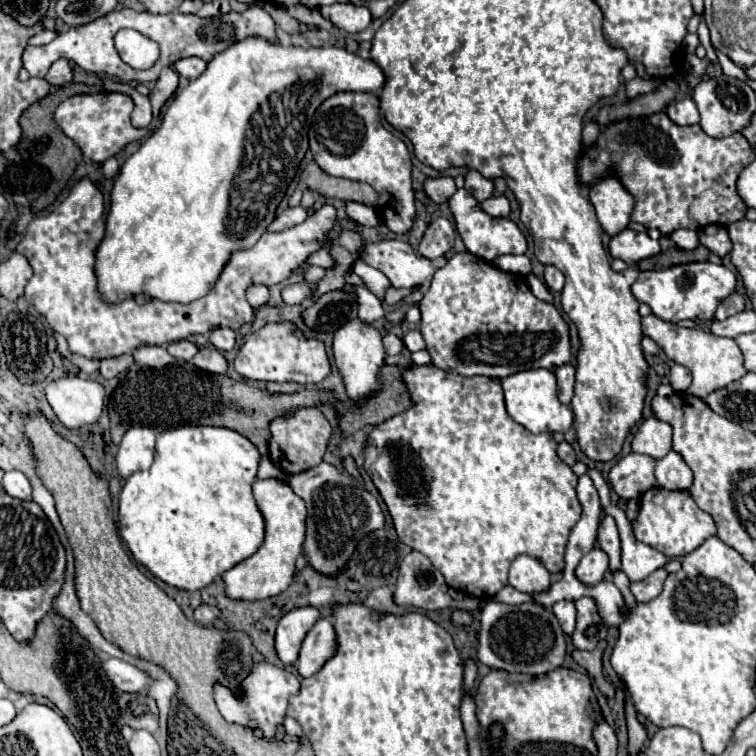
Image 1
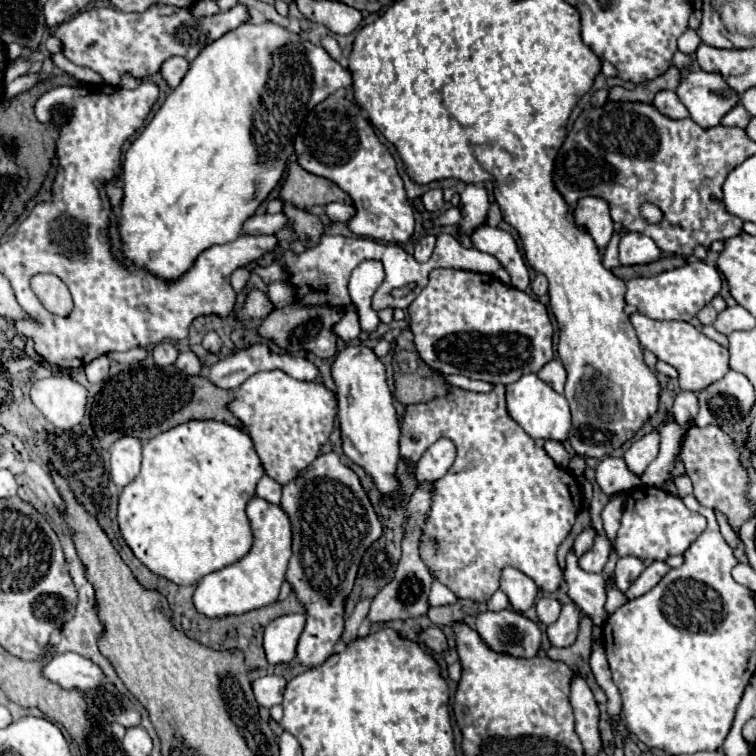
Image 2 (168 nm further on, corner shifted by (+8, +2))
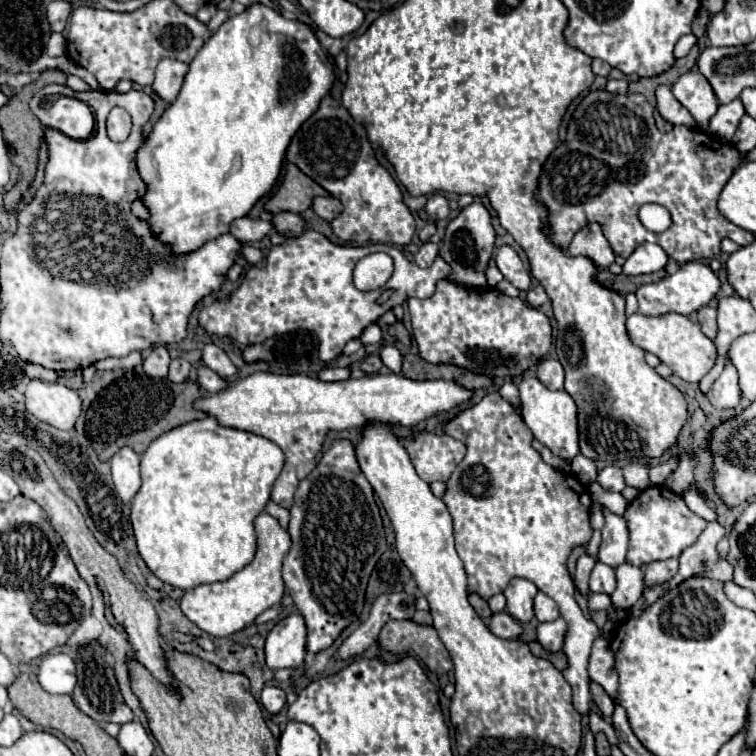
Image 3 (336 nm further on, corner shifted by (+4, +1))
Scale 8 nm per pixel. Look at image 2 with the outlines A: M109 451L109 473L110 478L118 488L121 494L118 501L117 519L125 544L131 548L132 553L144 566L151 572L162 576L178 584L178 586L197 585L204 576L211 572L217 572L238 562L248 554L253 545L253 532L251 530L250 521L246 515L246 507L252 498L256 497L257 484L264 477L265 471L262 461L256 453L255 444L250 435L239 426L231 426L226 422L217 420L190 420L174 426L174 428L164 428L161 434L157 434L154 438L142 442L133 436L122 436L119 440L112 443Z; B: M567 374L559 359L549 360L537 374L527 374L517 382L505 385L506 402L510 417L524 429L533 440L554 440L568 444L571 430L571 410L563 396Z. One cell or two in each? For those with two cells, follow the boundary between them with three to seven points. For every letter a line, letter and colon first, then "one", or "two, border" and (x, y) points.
A: two, border (142, 442), (139, 471), (121, 489)
B: two, border (537, 374), (555, 391), (562, 394)

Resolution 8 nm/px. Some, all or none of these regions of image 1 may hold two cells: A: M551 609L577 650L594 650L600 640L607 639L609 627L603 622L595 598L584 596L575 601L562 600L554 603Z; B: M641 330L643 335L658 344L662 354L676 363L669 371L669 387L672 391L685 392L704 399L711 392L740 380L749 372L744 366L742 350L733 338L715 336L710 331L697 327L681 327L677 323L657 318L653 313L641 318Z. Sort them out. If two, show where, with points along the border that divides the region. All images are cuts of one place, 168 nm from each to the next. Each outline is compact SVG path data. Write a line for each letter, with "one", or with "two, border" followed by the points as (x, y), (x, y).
A: two, border (575, 601), (575, 628), (571, 633), (571, 637)
B: two, border (676, 364), (683, 365), (691, 374), (691, 383), (686, 390), (687, 392)

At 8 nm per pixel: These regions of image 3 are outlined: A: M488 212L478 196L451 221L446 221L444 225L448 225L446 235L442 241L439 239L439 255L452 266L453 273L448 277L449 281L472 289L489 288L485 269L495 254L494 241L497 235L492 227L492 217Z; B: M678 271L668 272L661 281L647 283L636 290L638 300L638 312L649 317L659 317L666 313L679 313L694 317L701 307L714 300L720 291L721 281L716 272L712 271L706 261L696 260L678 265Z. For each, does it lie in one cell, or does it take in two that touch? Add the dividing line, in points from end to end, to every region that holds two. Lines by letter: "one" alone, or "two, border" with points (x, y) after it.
A: one
B: one

